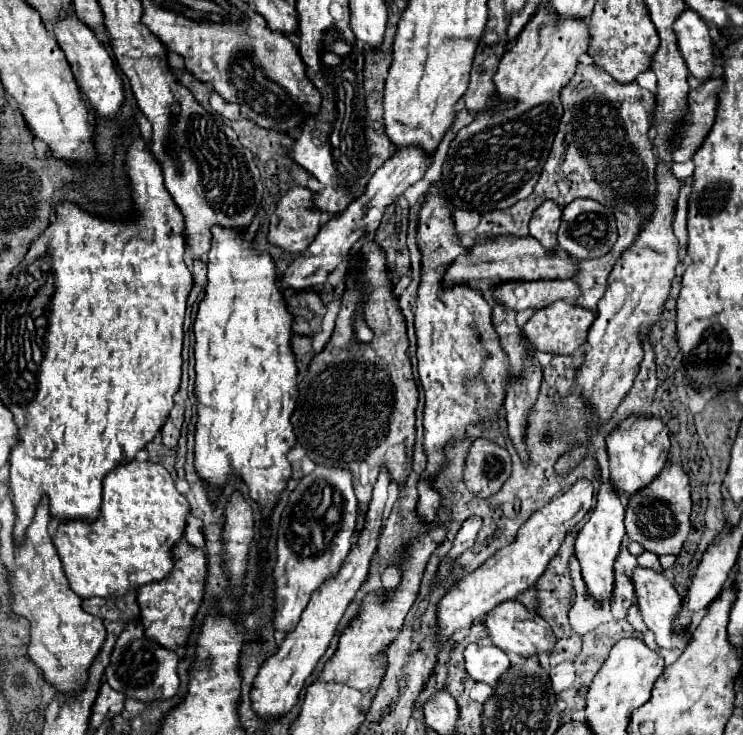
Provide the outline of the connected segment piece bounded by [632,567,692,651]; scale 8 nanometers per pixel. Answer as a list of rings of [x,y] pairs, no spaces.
[[[636,567],[632,579],[634,579],[636,599],[638,599],[638,607],[640,607],[640,611],[642,611],[644,623],[646,623],[648,629],[656,635],[658,647],[682,651],[682,649],[690,643],[690,637],[692,637],[692,635],[690,635],[688,629],[684,629],[682,633],[674,631],[676,615],[680,615],[680,611],[682,611],[682,597],[680,597],[678,591],[674,589],[674,585],[672,585],[662,573],[656,573],[656,571],[644,569],[644,567]]]

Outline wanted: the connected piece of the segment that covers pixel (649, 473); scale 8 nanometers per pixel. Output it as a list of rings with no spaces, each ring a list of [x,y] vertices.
[[[628,417],[608,435],[606,449],[610,457],[610,481],[620,495],[630,499],[640,491],[640,487],[652,483],[652,479],[656,479],[664,469],[670,449],[668,427],[658,417]]]

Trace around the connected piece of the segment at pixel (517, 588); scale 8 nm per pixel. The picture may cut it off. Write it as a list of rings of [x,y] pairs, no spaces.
[[[580,477],[568,491],[564,491],[552,503],[532,513],[532,517],[520,527],[516,539],[508,547],[502,547],[500,551],[496,551],[494,557],[490,557],[472,575],[460,579],[458,587],[454,591],[448,591],[440,599],[438,603],[438,625],[442,629],[440,637],[450,639],[450,635],[456,629],[470,627],[474,621],[482,619],[488,611],[492,611],[492,607],[496,607],[498,603],[516,599],[516,595],[532,587],[540,579],[540,575],[546,571],[550,559],[558,553],[568,531],[578,521],[582,521],[584,515],[590,511],[592,499],[594,499],[592,483],[586,477]]]

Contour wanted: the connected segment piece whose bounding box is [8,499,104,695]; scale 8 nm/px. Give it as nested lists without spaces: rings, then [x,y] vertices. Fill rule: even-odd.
[[[40,501],[36,515],[26,529],[26,539],[16,547],[16,571],[8,583],[12,591],[12,611],[30,621],[32,641],[28,647],[30,659],[42,669],[46,683],[60,693],[82,691],[88,683],[88,671],[104,643],[104,625],[94,615],[82,611],[82,599],[68,587],[60,557],[48,533],[50,513],[48,501]]]

